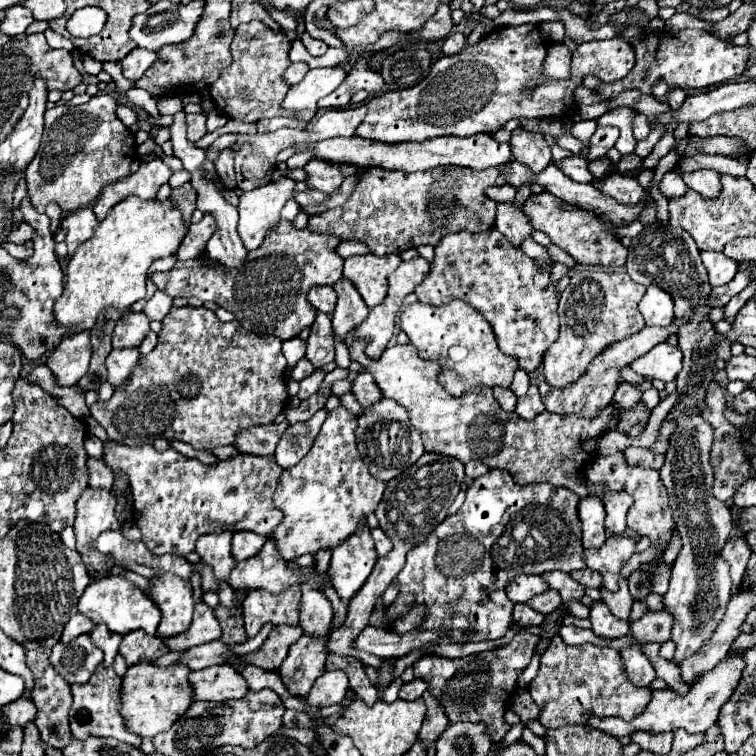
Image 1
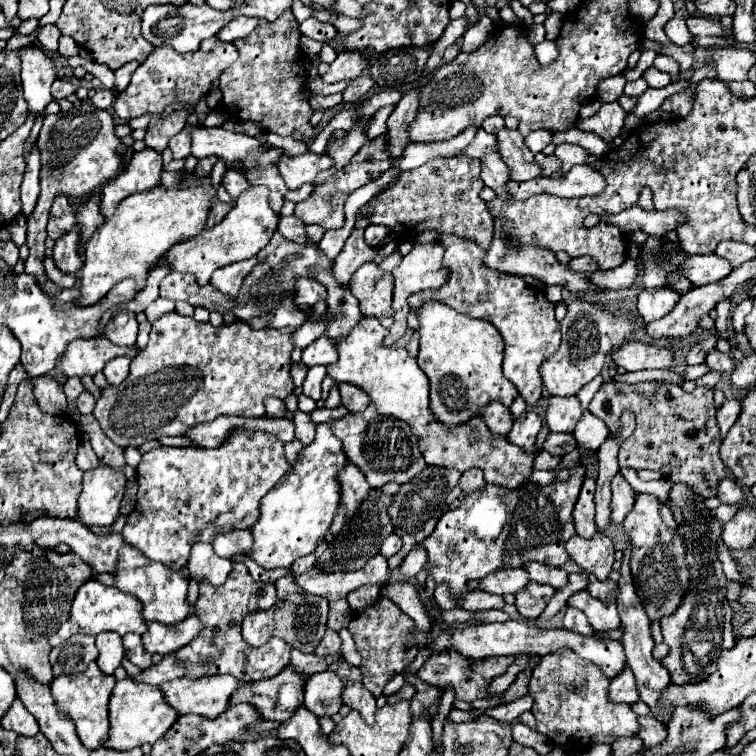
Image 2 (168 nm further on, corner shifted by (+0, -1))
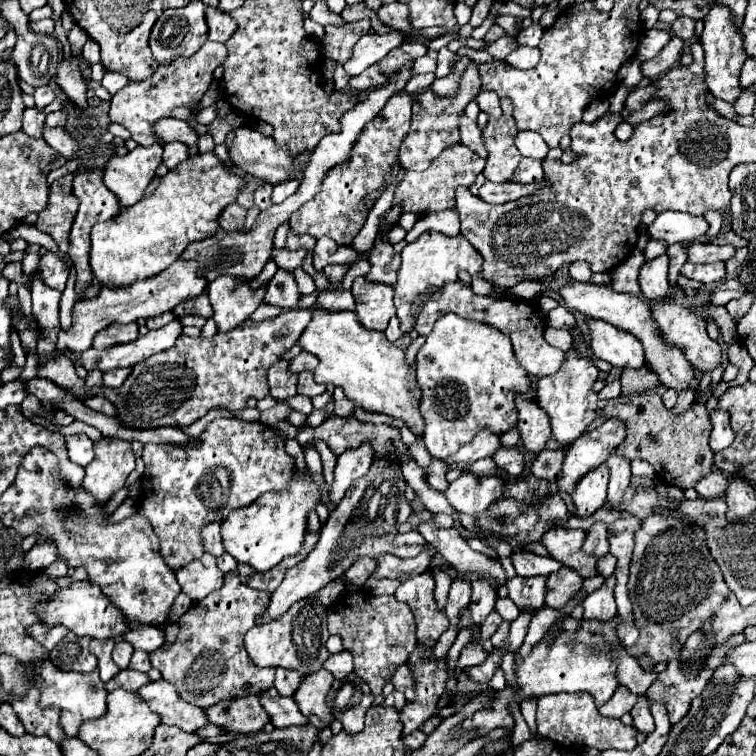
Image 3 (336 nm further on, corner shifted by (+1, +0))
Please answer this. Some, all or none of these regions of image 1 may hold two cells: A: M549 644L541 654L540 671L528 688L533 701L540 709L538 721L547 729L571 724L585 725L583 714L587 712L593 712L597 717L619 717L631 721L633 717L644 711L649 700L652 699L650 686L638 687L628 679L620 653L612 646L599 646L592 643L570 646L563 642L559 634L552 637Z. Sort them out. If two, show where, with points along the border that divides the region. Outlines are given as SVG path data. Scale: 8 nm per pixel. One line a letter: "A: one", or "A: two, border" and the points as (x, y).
A: one

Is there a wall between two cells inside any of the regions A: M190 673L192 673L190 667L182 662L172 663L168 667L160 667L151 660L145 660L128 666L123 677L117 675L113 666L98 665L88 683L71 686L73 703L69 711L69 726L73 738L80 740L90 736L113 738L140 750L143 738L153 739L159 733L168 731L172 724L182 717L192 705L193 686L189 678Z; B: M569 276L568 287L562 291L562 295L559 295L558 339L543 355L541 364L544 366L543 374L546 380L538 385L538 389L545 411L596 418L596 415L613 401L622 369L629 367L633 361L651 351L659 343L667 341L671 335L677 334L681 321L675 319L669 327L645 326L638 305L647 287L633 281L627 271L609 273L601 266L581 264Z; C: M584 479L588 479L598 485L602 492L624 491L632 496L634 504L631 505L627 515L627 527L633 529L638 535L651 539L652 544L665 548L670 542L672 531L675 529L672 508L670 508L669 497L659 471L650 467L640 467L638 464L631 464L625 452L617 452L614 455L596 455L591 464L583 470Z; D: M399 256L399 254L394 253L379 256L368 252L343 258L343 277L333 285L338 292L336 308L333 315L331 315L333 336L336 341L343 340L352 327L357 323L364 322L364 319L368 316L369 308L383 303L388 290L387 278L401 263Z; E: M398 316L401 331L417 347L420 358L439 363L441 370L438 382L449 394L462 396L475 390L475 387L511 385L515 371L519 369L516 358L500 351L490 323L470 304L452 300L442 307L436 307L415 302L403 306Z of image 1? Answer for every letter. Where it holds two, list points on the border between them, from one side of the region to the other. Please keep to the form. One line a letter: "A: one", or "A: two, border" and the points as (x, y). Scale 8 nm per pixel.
A: two, border (123, 677), (120, 689), (121, 716), (125, 726), (142, 738)
B: two, border (645, 326), (639, 331), (608, 345), (574, 382), (556, 389), (544, 381)
C: one
D: two, border (343, 276), (357, 290), (368, 308)
E: one

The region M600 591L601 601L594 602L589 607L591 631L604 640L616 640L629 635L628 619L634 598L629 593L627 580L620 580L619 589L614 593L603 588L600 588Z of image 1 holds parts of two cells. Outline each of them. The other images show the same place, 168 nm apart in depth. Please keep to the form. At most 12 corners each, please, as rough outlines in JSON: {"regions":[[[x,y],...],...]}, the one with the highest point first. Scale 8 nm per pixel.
{"regions":[[[626,579],[618,591],[600,588],[603,603],[618,619],[628,622],[634,604]],[[603,601],[590,609],[591,631],[604,640],[629,635],[629,623]]]}

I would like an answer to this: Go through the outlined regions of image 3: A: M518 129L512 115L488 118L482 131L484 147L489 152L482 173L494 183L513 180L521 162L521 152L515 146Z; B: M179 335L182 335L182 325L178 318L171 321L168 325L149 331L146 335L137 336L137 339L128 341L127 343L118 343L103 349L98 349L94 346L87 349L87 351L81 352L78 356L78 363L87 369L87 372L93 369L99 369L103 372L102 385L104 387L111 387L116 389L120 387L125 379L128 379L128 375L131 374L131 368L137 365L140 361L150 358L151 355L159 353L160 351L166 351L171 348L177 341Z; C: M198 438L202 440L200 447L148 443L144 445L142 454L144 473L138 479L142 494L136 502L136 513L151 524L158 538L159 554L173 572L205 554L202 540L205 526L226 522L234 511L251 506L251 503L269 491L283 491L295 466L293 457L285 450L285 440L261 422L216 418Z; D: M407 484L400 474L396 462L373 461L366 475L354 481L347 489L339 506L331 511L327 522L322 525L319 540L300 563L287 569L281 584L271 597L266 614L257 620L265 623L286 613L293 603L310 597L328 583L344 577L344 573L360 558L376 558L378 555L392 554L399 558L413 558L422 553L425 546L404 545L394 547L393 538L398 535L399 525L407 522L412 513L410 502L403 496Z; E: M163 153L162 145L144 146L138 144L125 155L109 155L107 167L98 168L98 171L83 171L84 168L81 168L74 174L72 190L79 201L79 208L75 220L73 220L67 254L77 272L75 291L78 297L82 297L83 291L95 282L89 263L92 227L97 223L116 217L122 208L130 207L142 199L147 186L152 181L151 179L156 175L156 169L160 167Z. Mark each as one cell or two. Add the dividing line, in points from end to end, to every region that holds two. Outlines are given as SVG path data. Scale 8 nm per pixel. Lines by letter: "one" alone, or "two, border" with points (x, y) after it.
A: one
B: two, border (130, 368), (118, 366), (103, 373)
C: one
D: one
E: two, border (102, 169), (102, 182), (122, 207)

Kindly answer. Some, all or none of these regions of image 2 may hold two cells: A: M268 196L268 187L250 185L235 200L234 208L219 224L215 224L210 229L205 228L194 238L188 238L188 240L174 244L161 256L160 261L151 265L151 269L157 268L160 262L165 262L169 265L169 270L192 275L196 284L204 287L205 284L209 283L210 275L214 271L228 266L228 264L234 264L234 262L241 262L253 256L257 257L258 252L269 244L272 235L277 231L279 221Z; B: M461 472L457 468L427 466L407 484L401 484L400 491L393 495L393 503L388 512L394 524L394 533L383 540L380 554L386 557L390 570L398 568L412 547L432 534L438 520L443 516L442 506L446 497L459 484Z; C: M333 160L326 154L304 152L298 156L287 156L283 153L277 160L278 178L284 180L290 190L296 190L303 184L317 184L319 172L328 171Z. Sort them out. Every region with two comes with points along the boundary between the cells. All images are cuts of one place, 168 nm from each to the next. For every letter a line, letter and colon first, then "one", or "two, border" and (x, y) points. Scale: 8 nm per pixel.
A: one
B: two, border (394, 533), (400, 538), (402, 545), (398, 551), (387, 558)
C: one

